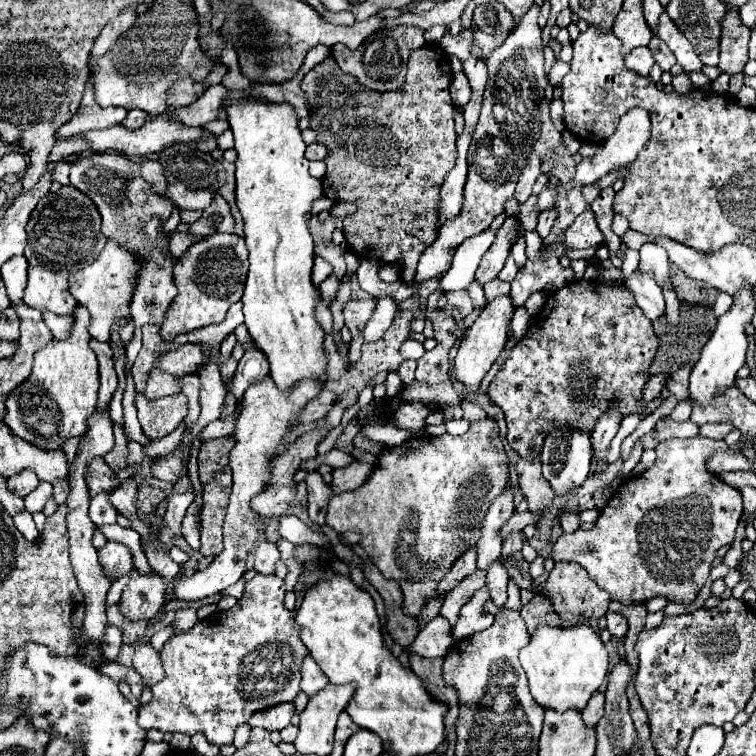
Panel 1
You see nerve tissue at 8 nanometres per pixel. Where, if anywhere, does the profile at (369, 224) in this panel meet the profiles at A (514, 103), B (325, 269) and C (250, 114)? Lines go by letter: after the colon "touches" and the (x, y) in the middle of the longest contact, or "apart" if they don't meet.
A: touches (422, 252)
B: apart
C: touches (322, 187)

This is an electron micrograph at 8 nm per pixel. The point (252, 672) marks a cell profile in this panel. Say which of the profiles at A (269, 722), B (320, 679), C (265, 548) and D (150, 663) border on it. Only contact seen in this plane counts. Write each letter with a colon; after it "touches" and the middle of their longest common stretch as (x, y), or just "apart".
A: touches (267, 708)
B: touches (300, 672)
C: touches (265, 574)
D: touches (163, 668)

